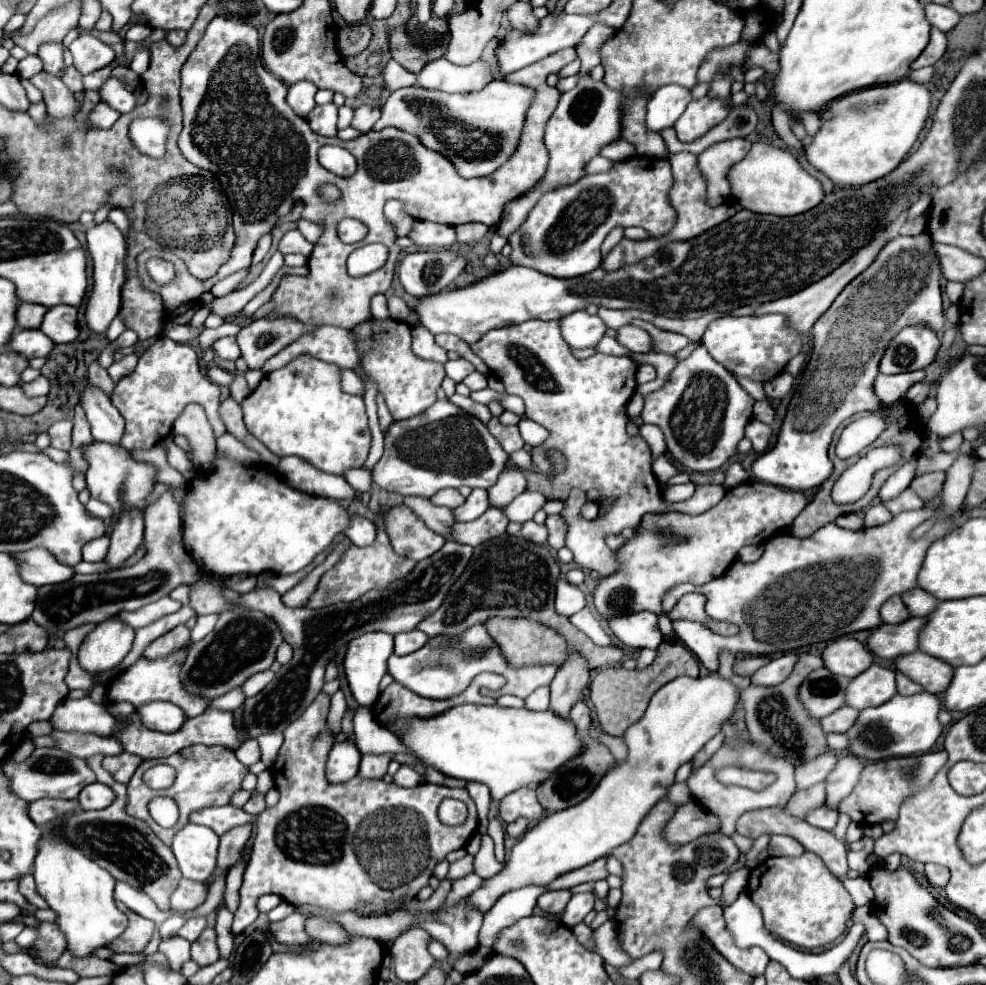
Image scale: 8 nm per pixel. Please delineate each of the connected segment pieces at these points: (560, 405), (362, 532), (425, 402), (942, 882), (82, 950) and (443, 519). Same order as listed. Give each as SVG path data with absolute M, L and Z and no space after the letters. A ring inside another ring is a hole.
M529 320L523 324L513 324L513 326L489 330L479 342L471 344L471 350L505 384L507 394L515 394L515 396L521 396L525 400L525 408L527 408L525 416L529 420L545 426L551 432L547 442L533 448L533 452L531 452L531 458L533 458L535 466L539 468L539 474L531 474L525 470L523 470L523 474L527 476L527 488L529 490L541 490L547 498L563 500L567 504L565 510L561 512L569 524L565 546L573 552L575 562L579 566L589 568L589 570L597 570L599 576L607 576L607 574L617 570L617 562L613 560L613 552L603 542L605 534L621 534L623 528L635 528L635 526L639 526L641 518L647 512L655 512L655 510L661 510L661 512L667 512L667 510L705 512L725 496L723 486L709 486L707 484L707 486L697 486L695 494L685 502L671 504L663 498L661 488L659 488L659 484L651 472L651 450L649 450L649 446L645 444L645 440L641 436L631 438L625 430L627 422L629 422L627 412L625 412L625 404L637 388L637 382L635 382L637 364L631 358L627 358L627 356L619 358L619 356L609 356L609 354L595 354L587 360L575 358L569 352L569 344L561 336L559 320L555 320L555 322ZM549 450L557 450L565 456L565 468L561 472L557 472L553 476L553 480L543 478L543 472L553 472L553 466L549 464L549 456L547 456ZM609 498L615 498L615 500L609 506L605 518L595 520L595 522L587 522L587 520L579 518L579 510L585 502L607 504Z
M351 516L349 526L343 530L343 534L355 544L355 546L369 546L375 540L375 524L363 516Z
M365 320L361 326L355 326L353 330L359 362L353 368L353 372L365 380L365 382L375 382L377 392L383 394L385 404L391 412L394 420L407 420L429 406L437 400L437 390L445 378L444 365L428 361L417 360L411 352L411 326L405 322L397 320Z
M925 864L925 876L927 876L931 886L945 888L949 882L949 870L939 866L939 864Z
M61 818L49 822L43 830L33 864L33 876L37 882L37 892L47 900L49 908L57 912L57 926L67 936L67 950L75 956L85 956L121 936L127 928L127 914L115 906L113 876L93 858L85 856L81 848L69 846L65 838L57 838L57 834L53 834L53 826L57 826L57 822L61 822Z
M409 496L405 498L405 504L437 534L441 534L443 538L449 540L449 530L453 528L453 524L457 522L453 518L453 510L443 508L443 506L435 506L431 504L427 498L417 498L417 496Z

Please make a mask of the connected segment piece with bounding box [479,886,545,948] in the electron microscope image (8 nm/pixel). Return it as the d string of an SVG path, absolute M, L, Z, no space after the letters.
M523 886L523 888L511 890L509 894L503 894L483 918L483 926L479 932L479 944L491 948L499 930L503 930L505 926L511 926L519 918L531 916L537 904L537 898L543 892L545 888L541 886Z

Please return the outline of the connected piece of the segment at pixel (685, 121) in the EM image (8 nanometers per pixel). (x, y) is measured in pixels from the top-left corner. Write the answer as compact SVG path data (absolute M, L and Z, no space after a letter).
M707 96L701 100L689 102L687 110L681 114L681 118L675 122L675 132L681 142L693 142L707 134L713 126L717 126L721 120L725 120L729 112L723 108L723 102L709 100Z

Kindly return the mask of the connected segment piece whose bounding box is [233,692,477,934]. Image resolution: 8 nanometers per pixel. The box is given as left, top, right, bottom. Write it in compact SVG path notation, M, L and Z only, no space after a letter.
M321 692L321 696L315 698L315 702L303 712L303 716L291 722L283 732L285 742L271 768L281 798L275 806L254 817L257 819L257 834L239 890L239 906L235 910L233 934L241 934L245 926L249 926L259 916L257 900L263 894L277 894L295 906L309 904L313 908L319 908L319 916L325 920L335 920L335 914L343 912L361 914L363 904L373 906L377 914L393 912L401 904L413 900L417 892L425 884L429 884L437 862L445 860L449 852L463 848L477 830L477 808L465 788L455 788L453 798L467 804L469 816L459 826L447 826L437 818L437 808L443 798L451 796L449 788L427 782L415 788L401 788L393 782L387 784L383 780L365 780L361 776L355 776L345 784L329 784L325 780L325 762L329 748L335 742L335 736L325 724L329 700L331 698Z

